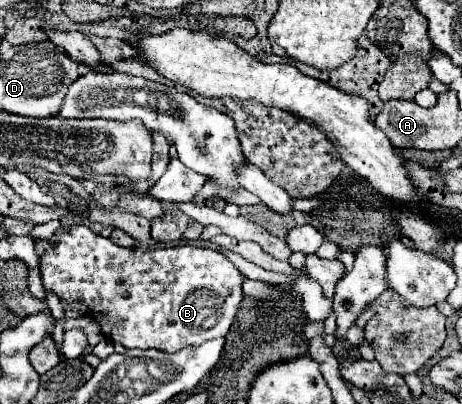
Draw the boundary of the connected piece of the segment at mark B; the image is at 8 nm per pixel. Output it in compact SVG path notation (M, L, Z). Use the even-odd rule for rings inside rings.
M73 225L41 257L43 285L61 301L77 307L87 307L87 313L101 325L109 341L121 343L125 349L159 349L175 353L185 347L225 337L239 307L241 273L215 249L201 247L169 247L169 249L125 249L111 239L95 235L87 225Z

